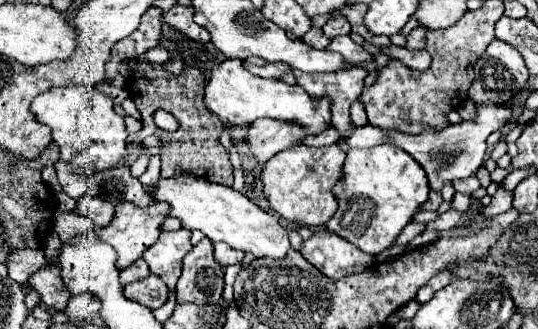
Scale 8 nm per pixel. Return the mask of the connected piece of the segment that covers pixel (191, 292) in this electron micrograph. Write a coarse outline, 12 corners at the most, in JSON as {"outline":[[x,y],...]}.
{"outline":[[208,238],[184,258],[176,302],[220,306],[224,270]]}

